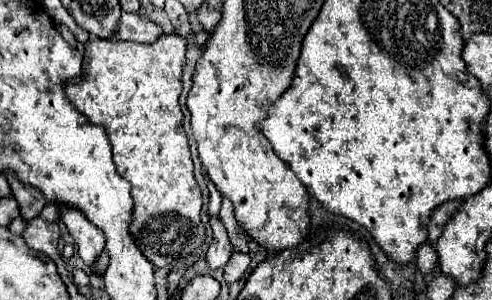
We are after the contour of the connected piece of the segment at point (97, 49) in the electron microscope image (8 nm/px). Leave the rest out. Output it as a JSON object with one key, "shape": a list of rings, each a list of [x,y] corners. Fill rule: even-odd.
{"shape":[[[162,34],[154,44],[130,44],[128,40],[90,38],[84,52],[84,72],[78,82],[66,82],[64,92],[70,102],[92,124],[106,128],[112,144],[112,158],[118,172],[132,184],[132,222],[130,234],[142,254],[156,266],[168,266],[178,258],[192,254],[204,240],[204,226],[200,222],[202,194],[194,180],[188,140],[182,132],[182,112],[178,96],[182,90],[180,74],[184,66],[186,40],[176,34]]]}

